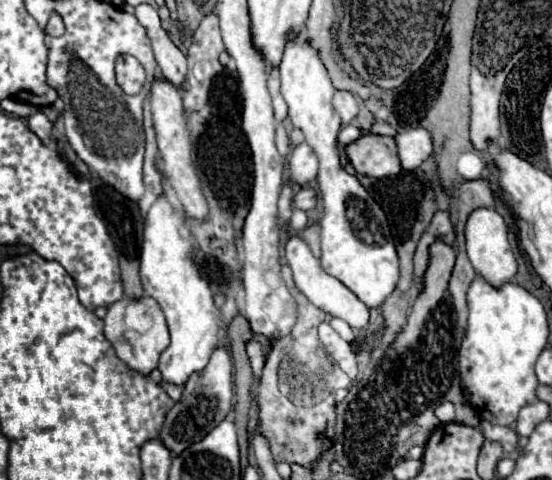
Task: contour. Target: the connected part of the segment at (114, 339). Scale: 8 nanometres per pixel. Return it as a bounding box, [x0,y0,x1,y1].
[103,296,169,374]

